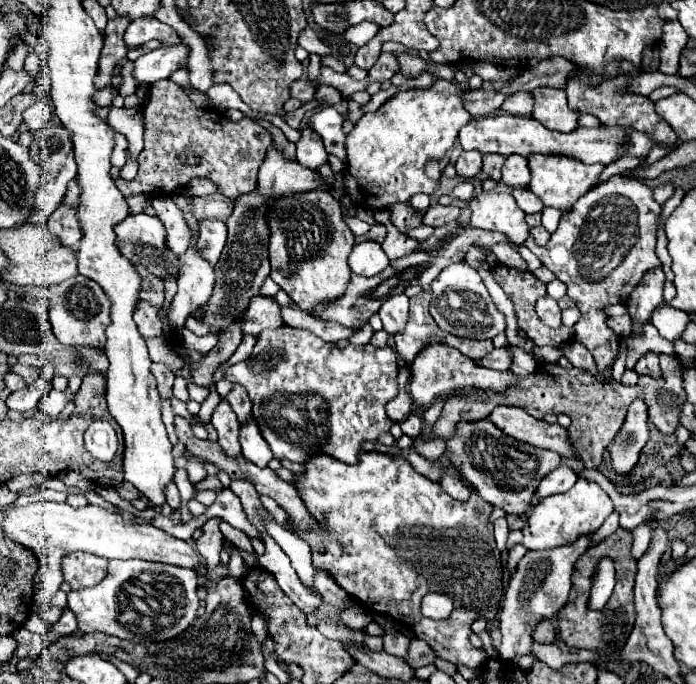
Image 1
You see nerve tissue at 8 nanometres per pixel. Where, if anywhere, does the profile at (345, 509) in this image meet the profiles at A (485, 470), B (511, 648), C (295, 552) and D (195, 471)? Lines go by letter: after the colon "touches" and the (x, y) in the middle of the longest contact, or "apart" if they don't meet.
A: touches (483, 498)
B: touches (502, 599)
C: touches (309, 546)
D: apart

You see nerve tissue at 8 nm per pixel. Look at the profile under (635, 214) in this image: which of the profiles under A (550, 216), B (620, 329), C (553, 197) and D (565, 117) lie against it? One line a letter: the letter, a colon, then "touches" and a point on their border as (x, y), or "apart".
A: touches (557, 223)
B: touches (611, 328)
C: touches (579, 198)
D: apart

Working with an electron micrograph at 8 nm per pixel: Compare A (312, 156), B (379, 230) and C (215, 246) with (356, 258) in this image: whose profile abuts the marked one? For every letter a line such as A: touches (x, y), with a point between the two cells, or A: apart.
A: apart
B: touches (368, 239)
C: apart

